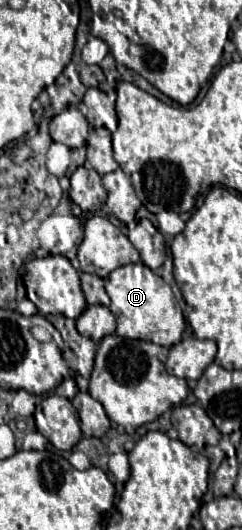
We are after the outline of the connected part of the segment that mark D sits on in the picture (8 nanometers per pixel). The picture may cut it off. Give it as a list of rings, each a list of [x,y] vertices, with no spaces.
[[[143,262],[127,264],[113,270],[105,278],[105,290],[111,298],[109,310],[117,318],[117,334],[123,338],[147,340],[159,346],[173,346],[181,340],[185,330],[185,318],[181,308],[175,304],[171,286]]]

